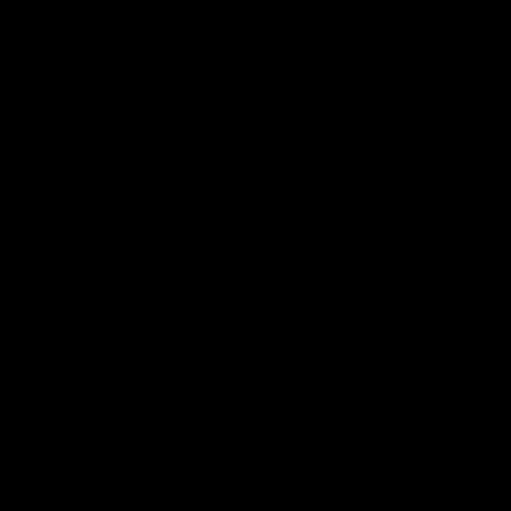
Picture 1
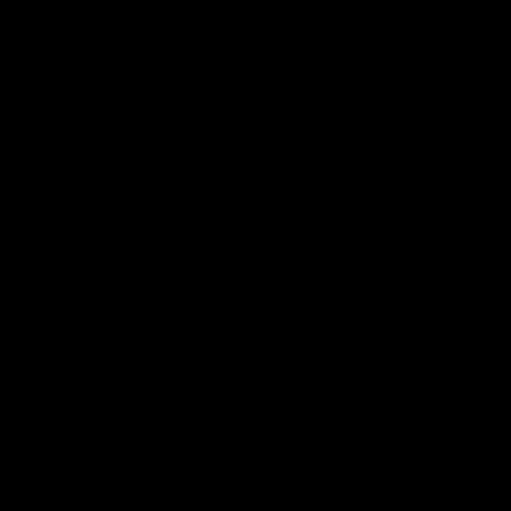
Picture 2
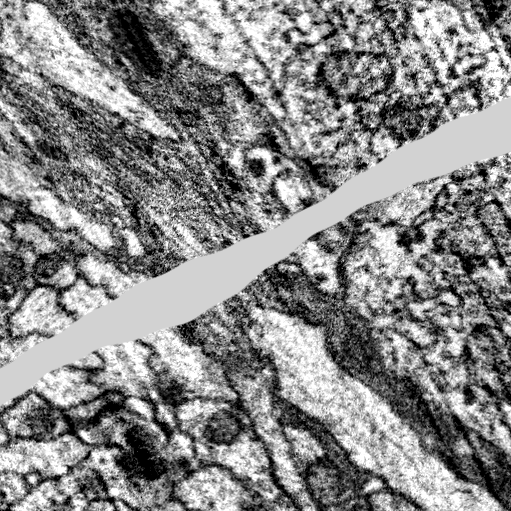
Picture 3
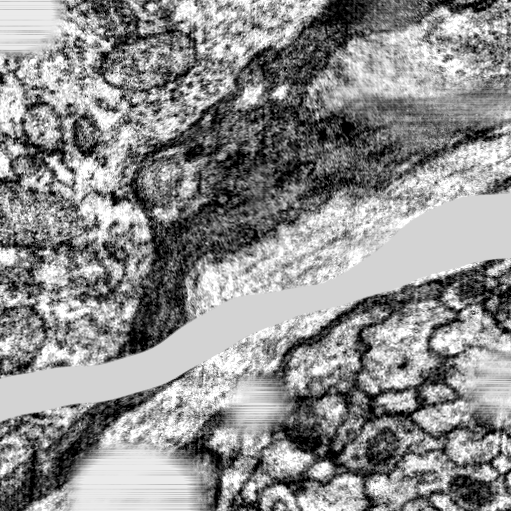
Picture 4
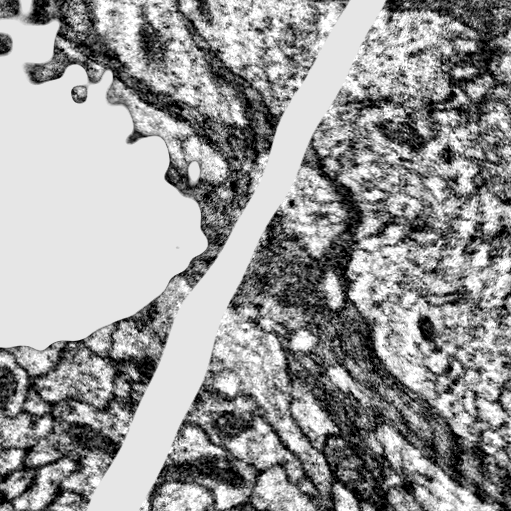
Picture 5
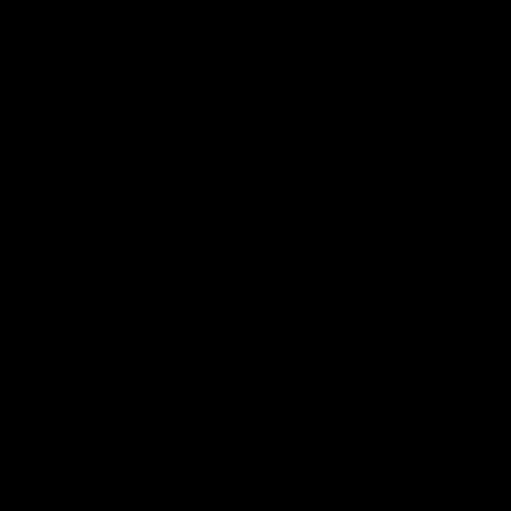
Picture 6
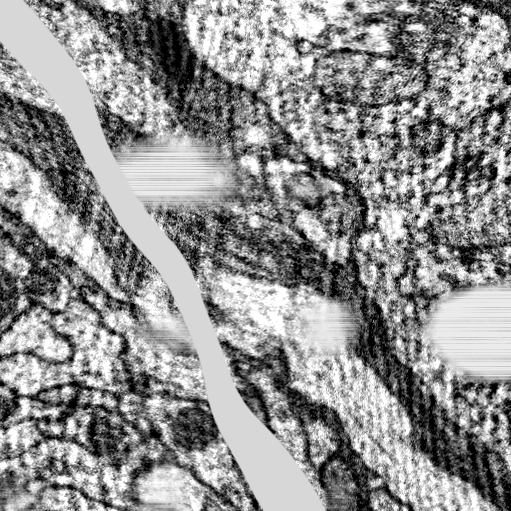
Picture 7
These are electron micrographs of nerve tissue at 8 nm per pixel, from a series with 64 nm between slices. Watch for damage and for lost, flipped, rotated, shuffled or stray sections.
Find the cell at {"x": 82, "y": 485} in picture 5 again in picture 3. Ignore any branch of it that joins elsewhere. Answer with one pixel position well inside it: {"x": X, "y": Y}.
{"x": 148, "y": 482}

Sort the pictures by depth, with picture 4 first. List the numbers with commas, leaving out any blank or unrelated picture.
4, 7, 3, 5

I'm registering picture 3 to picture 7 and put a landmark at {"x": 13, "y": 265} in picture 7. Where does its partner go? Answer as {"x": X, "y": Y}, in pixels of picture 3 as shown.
{"x": 19, "y": 252}

